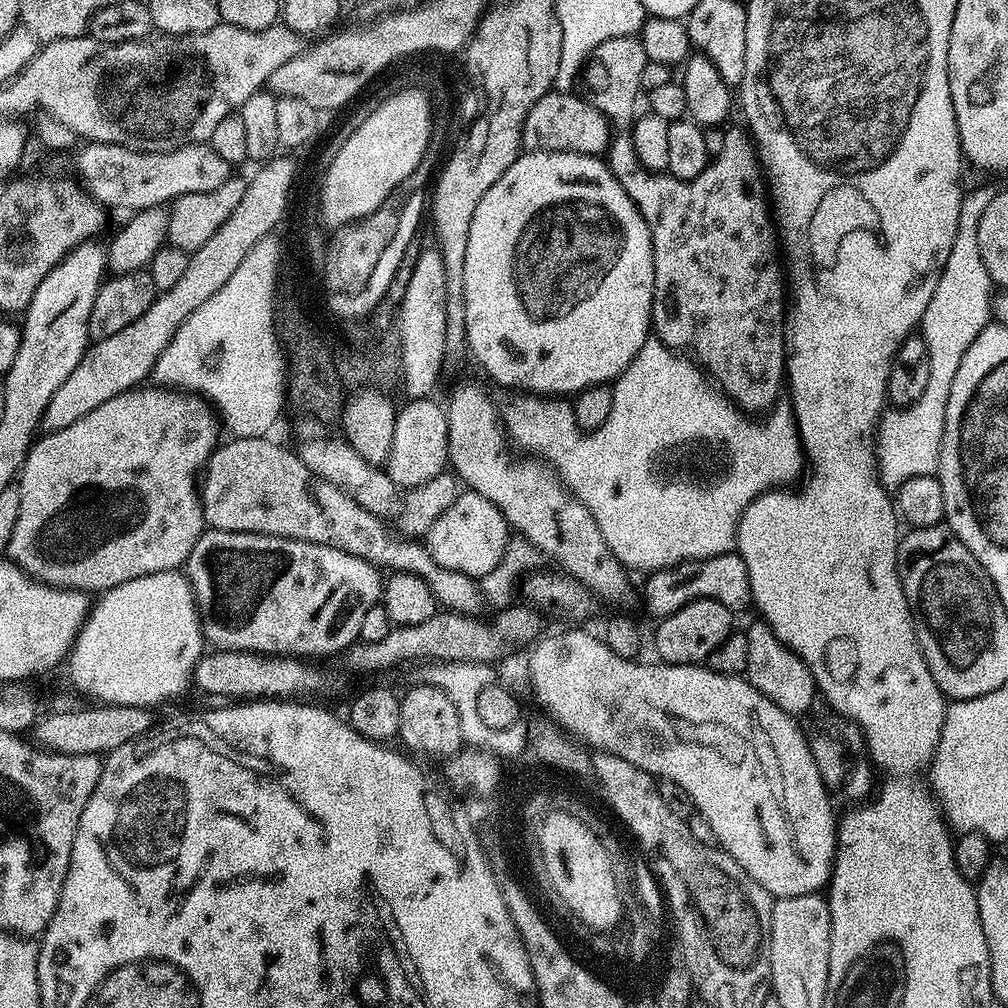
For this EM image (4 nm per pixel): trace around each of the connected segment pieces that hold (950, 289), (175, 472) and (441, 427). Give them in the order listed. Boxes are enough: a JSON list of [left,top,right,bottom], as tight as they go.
[[876,188,994,490],[6,386,222,594],[386,399,449,490]]

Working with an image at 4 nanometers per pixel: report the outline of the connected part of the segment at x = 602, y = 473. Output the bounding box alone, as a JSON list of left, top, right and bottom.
[502,338,806,574]

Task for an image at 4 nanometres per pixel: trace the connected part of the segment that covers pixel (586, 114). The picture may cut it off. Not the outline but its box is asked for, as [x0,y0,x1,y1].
[521,90,612,155]

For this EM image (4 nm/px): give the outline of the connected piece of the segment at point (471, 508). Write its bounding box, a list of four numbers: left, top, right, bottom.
[426,490,510,578]

